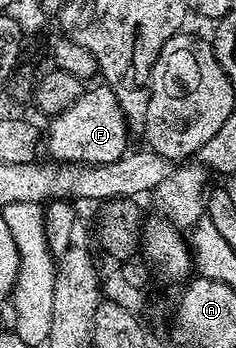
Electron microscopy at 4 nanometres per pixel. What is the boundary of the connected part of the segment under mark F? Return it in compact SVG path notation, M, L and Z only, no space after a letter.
M97 84L86 88L85 94L75 99L71 107L67 107L50 120L53 122L49 125L50 155L48 156L54 162L98 166L114 163L130 148L129 132L131 129L126 122L122 102L118 101L108 85Z

